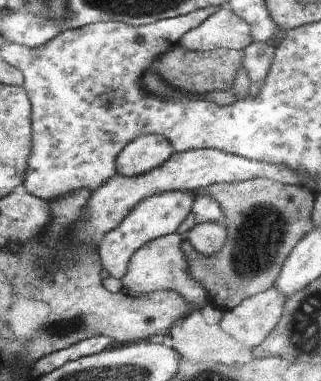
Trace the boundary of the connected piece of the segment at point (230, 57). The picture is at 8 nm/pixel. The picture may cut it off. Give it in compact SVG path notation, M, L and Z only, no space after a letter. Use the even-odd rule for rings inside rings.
M180 45L175 49L166 51L162 56L151 63L151 71L163 77L169 85L183 93L191 95L205 95L209 91L226 91L230 93L233 81L238 70L243 67L243 50L213 49L211 50L188 50Z

